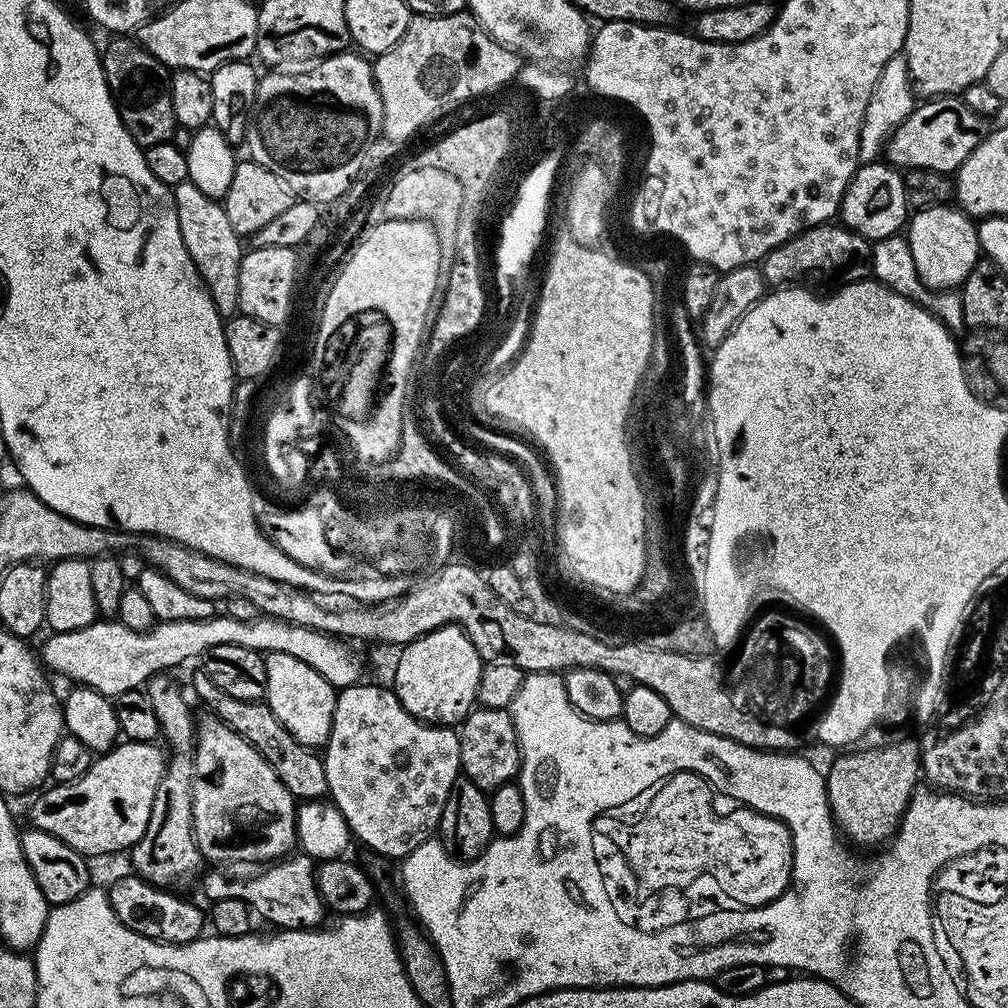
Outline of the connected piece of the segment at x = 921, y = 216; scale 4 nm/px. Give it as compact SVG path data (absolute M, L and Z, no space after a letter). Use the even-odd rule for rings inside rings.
M939 204L933 208L913 211L906 225L906 239L910 246L910 254L914 254L914 266L918 269L918 278L922 278L922 282L926 282L926 286L931 288L959 289L964 279L970 274L970 270L974 270L974 266L982 258L980 239L976 230L977 225L973 217L956 206Z

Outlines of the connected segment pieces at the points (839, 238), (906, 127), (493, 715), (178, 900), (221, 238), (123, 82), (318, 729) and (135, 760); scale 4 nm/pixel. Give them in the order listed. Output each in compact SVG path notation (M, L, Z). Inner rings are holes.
M839 222L819 224L805 228L792 236L782 246L766 254L759 270L764 276L764 283L769 289L783 288L789 282L800 282L803 276L811 272L821 272L824 276L833 276L844 284L854 284L857 280L866 280L872 276L872 244L856 232L851 232Z
M938 96L925 99L917 103L912 113L892 131L892 136L886 145L887 163L901 169L921 168L922 170L938 170L939 172L955 173L956 169L970 158L970 154L983 142L990 131L989 121L985 117L974 114L970 106L966 106L963 99L956 96Z
M477 706L458 728L460 734L460 770L461 773L474 786L478 786L483 792L492 793L495 788L503 784L511 784L519 777L520 761L520 739L516 737L516 727L512 721L512 713L508 708L486 708Z
M127 875L118 877L106 888L110 906L122 926L151 940L159 940L161 944L189 944L201 939L206 928L205 909L203 912L194 901L175 896L175 891L148 884L138 875Z
M190 181L182 182L172 189L172 197L178 210L178 230L182 230L182 242L186 242L186 254L200 275L200 281L210 294L218 314L222 318L237 315L240 299L238 298L238 270L246 251L242 237L230 226L226 210L221 201L210 198L198 190Z
M120 34L109 40L112 41L108 45L103 45L100 61L112 101L126 130L141 146L171 140L178 125L174 118L174 106L170 102L164 65L143 48L139 39Z
M269 652L264 656L266 666L266 690L268 695L266 703L270 710L274 710L274 716L298 742L302 742L308 748L323 749L330 738L330 726L332 715L336 705L337 689L333 688L318 670L306 666L302 658L294 658L294 654L282 654L281 652Z
M152 742L117 743L107 752L97 755L86 770L86 774L82 774L82 778L65 784L53 783L52 788L45 787L39 793L41 796L29 806L27 823L46 834L54 834L54 838L66 842L66 846L70 846L85 858L108 856L111 852L127 853L136 845L138 838L142 838L142 833L146 830L146 822L150 822L154 794L158 790L158 782L164 773L166 752L163 747L160 749L155 748L156 746Z

